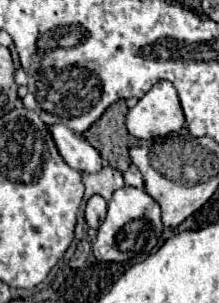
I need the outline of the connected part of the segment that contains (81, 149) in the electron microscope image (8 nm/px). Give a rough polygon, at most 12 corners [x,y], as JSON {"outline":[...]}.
{"outline":[[49,125],[65,163],[79,173],[103,169],[103,159],[81,135]]}

